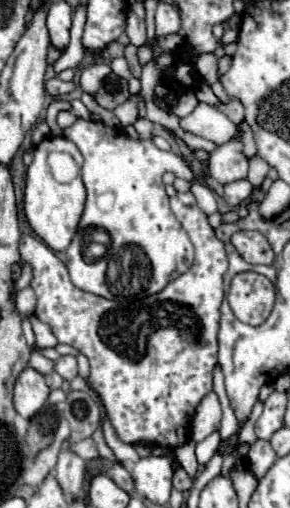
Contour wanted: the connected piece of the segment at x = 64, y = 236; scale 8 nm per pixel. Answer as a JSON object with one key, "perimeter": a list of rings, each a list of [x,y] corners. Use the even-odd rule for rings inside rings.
{"perimeter":[[[49,136],[45,138],[41,144],[35,146],[33,152],[33,162],[27,168],[27,184],[25,184],[25,218],[29,222],[29,226],[33,228],[33,232],[55,252],[65,252],[73,234],[77,232],[77,224],[85,206],[85,186],[81,182],[81,178],[75,178],[71,184],[59,184],[57,180],[53,180],[49,168],[47,168],[47,154],[51,150],[61,150],[61,152],[69,152],[75,162],[83,162],[81,152],[77,150],[77,146],[69,140],[65,140],[63,136]]]}

